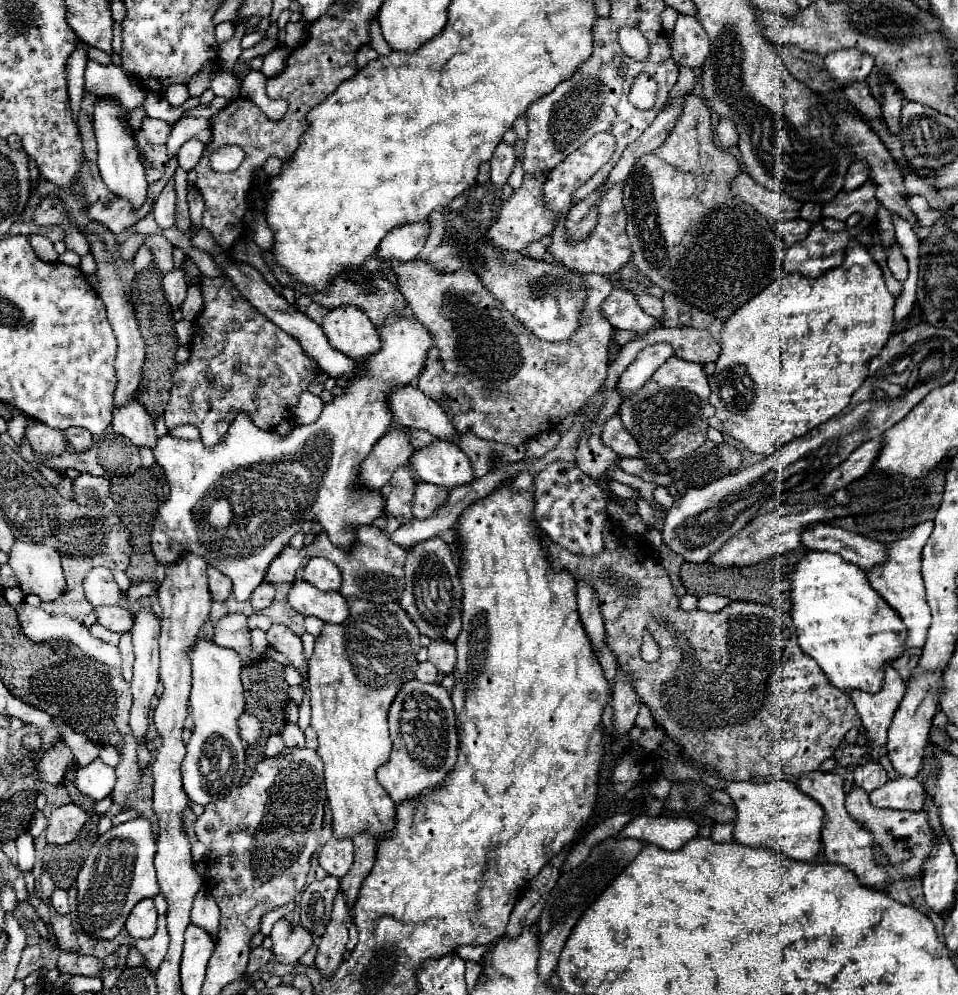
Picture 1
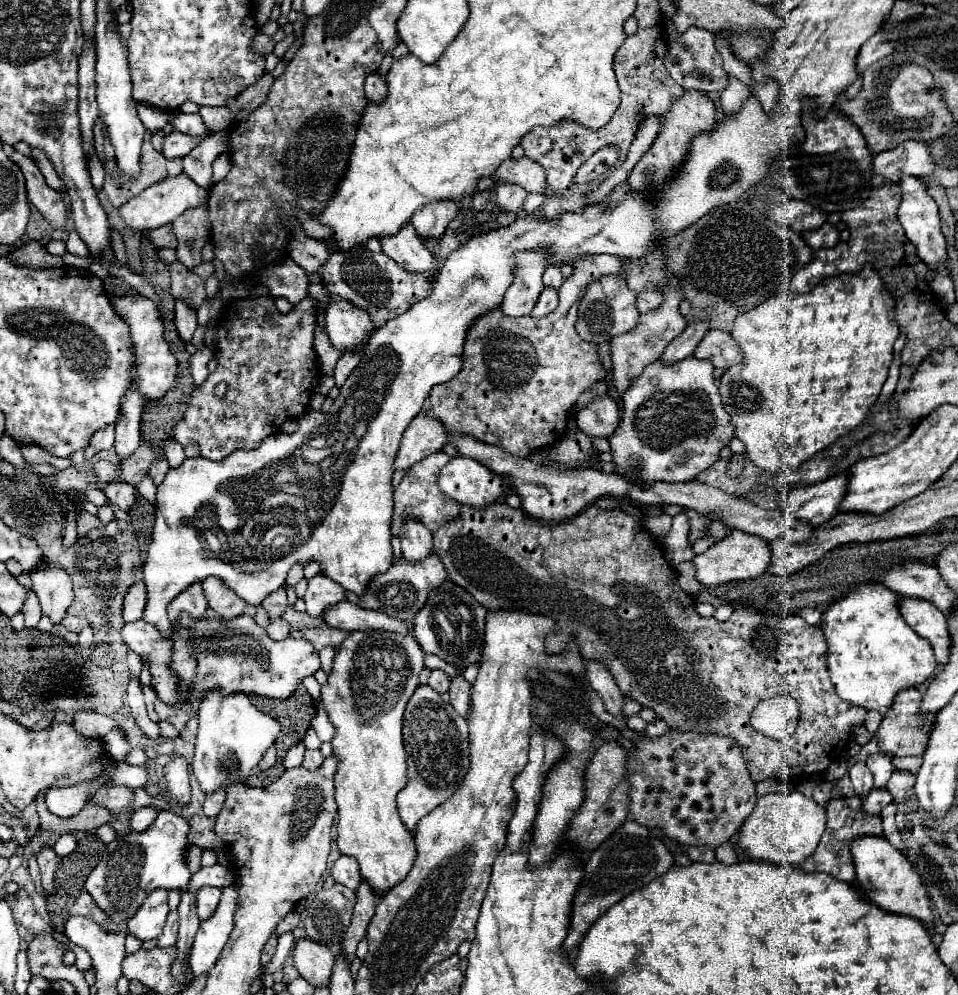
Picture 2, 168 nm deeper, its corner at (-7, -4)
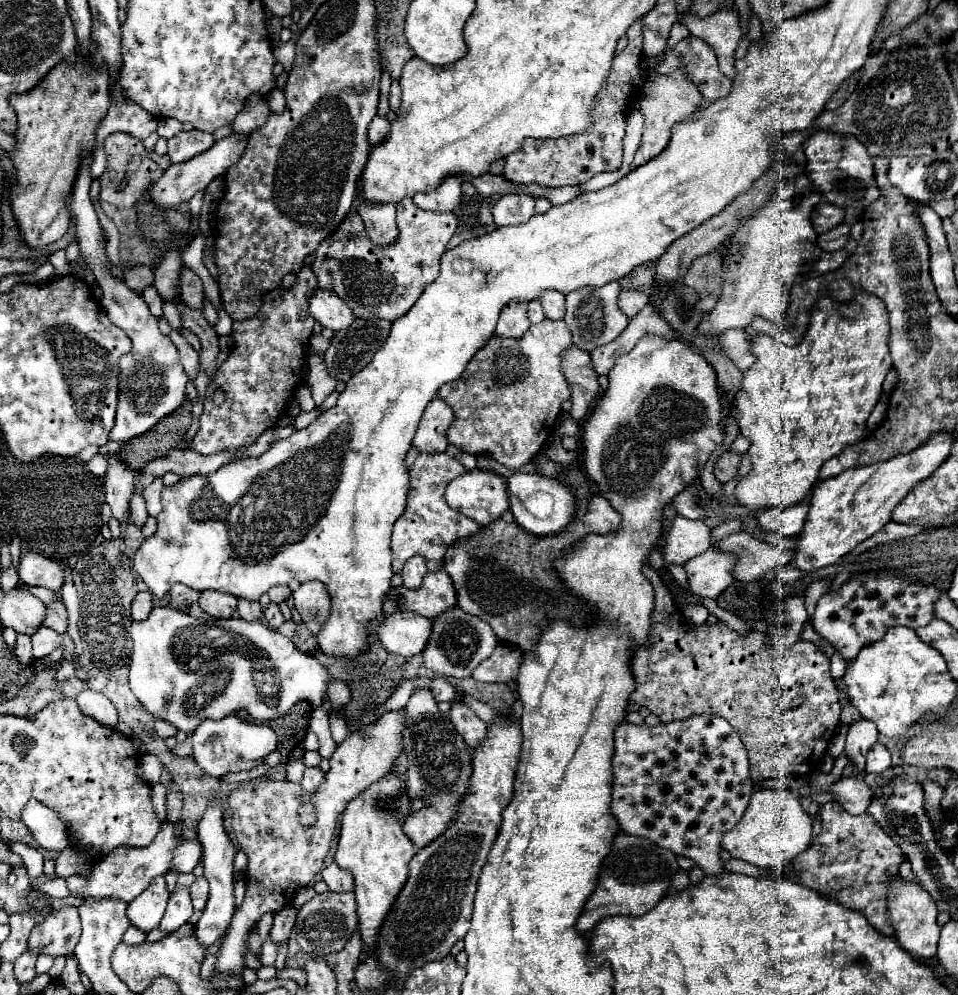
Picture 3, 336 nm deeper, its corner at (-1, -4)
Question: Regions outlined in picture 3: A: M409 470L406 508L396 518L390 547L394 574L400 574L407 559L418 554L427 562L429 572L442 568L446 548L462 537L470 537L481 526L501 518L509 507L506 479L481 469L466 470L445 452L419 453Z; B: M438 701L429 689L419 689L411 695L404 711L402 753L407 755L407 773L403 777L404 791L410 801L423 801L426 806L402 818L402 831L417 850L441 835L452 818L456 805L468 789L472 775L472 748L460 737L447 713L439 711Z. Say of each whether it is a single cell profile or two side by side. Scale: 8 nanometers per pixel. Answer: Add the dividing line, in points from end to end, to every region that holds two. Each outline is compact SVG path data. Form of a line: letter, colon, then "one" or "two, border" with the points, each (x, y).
A: two, border (466, 472), (458, 474), (446, 485), (443, 492), (444, 499), (452, 508), (481, 525)
B: one

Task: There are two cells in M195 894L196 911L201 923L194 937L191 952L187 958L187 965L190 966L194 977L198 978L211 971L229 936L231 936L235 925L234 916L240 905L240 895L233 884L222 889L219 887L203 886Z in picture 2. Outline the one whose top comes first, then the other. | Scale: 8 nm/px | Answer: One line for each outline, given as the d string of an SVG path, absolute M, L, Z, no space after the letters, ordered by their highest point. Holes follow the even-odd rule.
M232 884L223 887L217 910L209 919L201 921L187 958L187 965L190 966L194 977L208 974L217 962L233 932L234 916L239 905L240 895L236 886Z
M206 886L197 890L196 894L196 911L199 920L206 921L215 913L221 897L222 889L219 887Z

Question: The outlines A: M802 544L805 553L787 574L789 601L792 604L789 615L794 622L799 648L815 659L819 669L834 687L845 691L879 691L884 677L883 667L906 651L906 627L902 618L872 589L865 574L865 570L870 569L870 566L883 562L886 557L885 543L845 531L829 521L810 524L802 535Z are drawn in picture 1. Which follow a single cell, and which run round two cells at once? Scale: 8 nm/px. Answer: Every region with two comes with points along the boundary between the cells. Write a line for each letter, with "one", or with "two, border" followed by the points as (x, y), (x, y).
A: two, border (805, 548), (836, 552), (864, 570)

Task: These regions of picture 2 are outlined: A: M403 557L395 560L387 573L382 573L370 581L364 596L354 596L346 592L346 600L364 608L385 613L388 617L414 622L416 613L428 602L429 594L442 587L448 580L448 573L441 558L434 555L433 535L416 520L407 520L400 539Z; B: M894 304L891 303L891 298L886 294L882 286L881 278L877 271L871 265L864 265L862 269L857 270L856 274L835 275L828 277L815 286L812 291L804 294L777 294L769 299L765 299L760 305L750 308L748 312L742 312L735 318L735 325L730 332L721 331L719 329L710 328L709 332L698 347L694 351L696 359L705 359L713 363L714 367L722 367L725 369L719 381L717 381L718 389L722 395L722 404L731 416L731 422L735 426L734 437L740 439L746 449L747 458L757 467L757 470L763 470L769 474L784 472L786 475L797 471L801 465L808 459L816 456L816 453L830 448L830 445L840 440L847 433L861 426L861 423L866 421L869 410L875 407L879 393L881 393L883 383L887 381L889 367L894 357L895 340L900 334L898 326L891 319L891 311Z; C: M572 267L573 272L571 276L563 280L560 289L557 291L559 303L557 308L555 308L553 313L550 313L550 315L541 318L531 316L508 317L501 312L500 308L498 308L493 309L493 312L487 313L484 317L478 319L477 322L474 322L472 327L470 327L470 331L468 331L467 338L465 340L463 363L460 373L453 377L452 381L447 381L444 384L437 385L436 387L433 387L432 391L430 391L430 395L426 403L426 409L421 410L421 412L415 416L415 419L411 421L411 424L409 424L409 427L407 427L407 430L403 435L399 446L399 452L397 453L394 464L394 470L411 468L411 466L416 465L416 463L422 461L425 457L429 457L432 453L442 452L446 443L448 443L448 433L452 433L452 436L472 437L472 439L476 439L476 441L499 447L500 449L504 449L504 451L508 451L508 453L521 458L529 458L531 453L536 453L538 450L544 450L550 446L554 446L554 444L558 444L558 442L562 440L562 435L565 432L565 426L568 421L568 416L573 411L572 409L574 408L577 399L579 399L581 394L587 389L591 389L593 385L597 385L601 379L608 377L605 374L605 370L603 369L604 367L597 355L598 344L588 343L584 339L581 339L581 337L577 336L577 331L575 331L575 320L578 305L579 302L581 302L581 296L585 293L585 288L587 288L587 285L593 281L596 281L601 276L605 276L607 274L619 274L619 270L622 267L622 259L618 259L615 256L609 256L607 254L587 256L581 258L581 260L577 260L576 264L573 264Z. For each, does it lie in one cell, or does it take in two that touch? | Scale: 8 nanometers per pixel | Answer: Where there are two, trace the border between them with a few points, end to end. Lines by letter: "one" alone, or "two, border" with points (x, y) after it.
A: two, border (433, 554), (418, 563), (410, 563), (402, 557)
B: two, border (730, 331), (730, 335), (742, 351), (743, 359), (726, 370)
C: two, border (426, 408), (437, 419), (448, 432)

